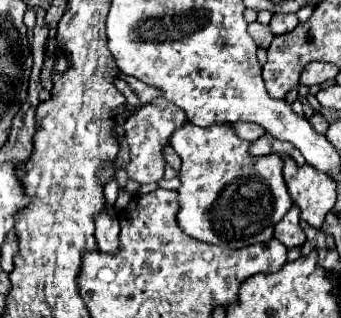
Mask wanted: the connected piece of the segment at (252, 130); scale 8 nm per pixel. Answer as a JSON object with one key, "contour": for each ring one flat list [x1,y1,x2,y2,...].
{"contour":[[241,123,241,125,233,125,233,129,237,131,237,137,241,137,241,139,245,139,245,141,255,141,255,139,259,139,259,137,263,137,263,133,265,133,265,129,263,127,259,127,259,125,255,125,255,123]]}

